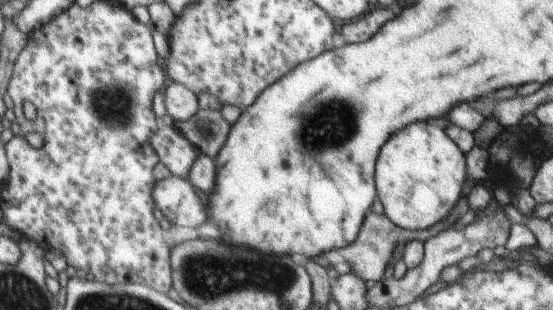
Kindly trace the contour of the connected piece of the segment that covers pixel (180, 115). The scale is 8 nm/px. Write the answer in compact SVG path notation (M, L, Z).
M170 84L162 91L165 98L166 113L174 121L187 121L198 112L197 96L185 86Z

